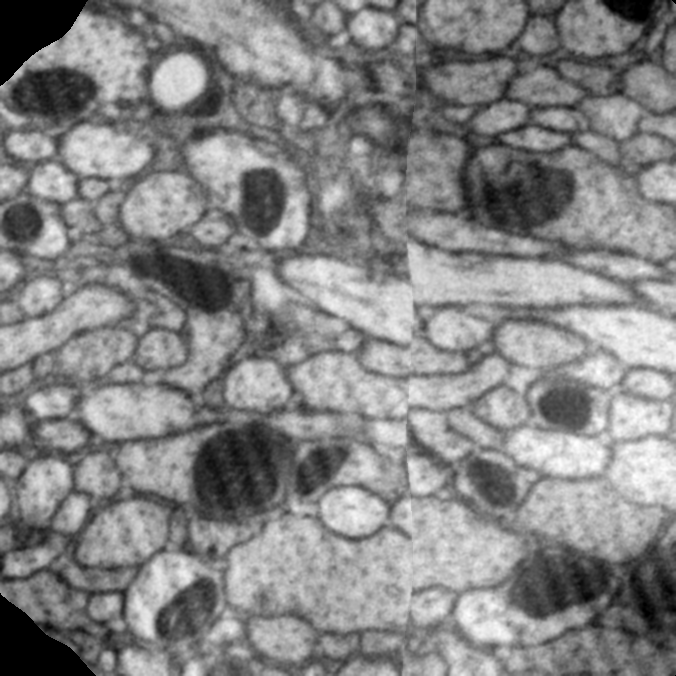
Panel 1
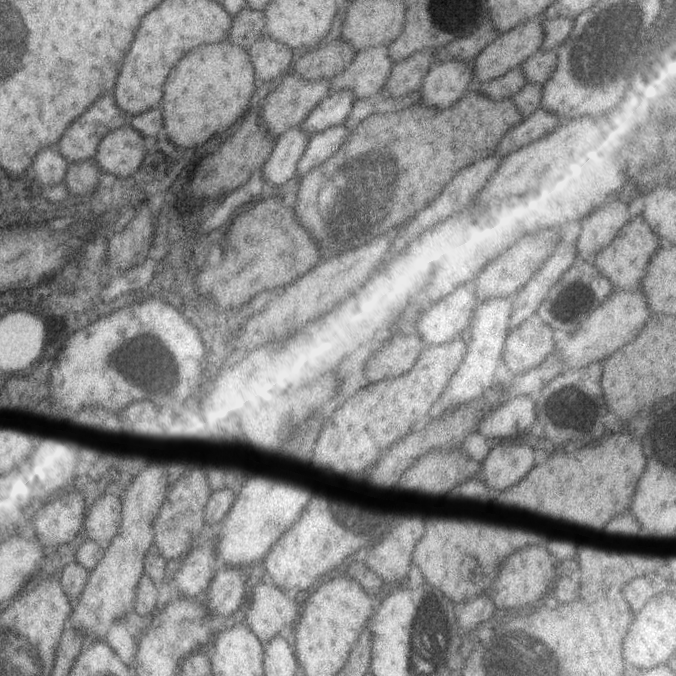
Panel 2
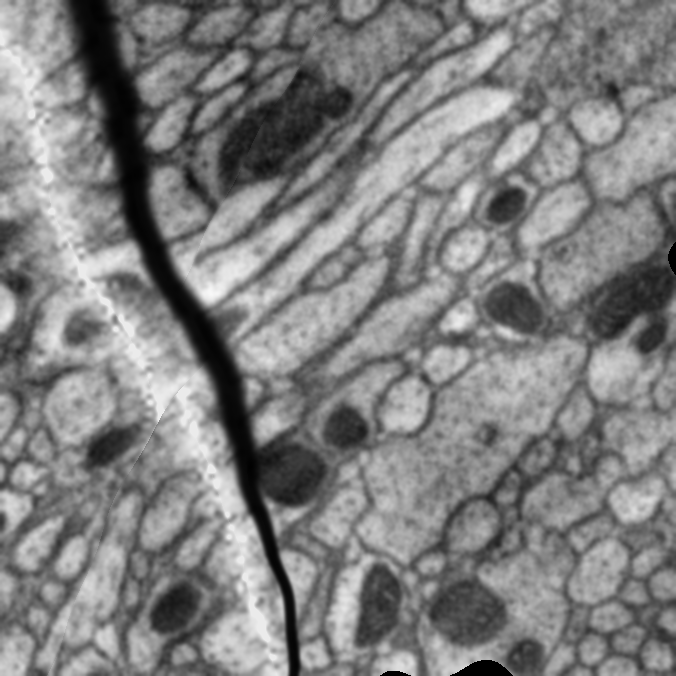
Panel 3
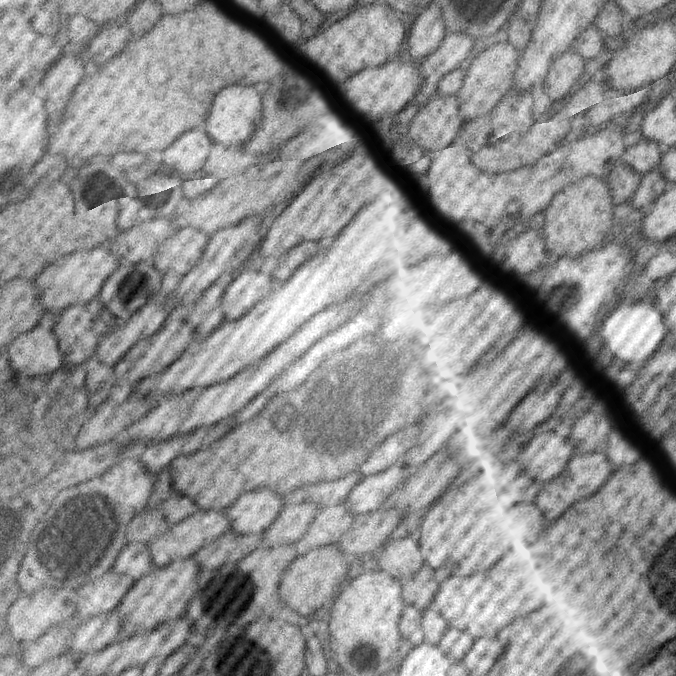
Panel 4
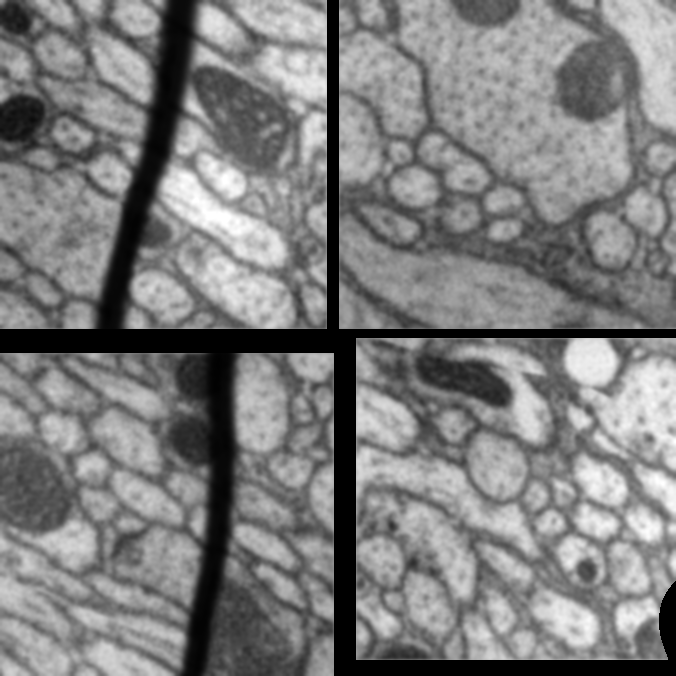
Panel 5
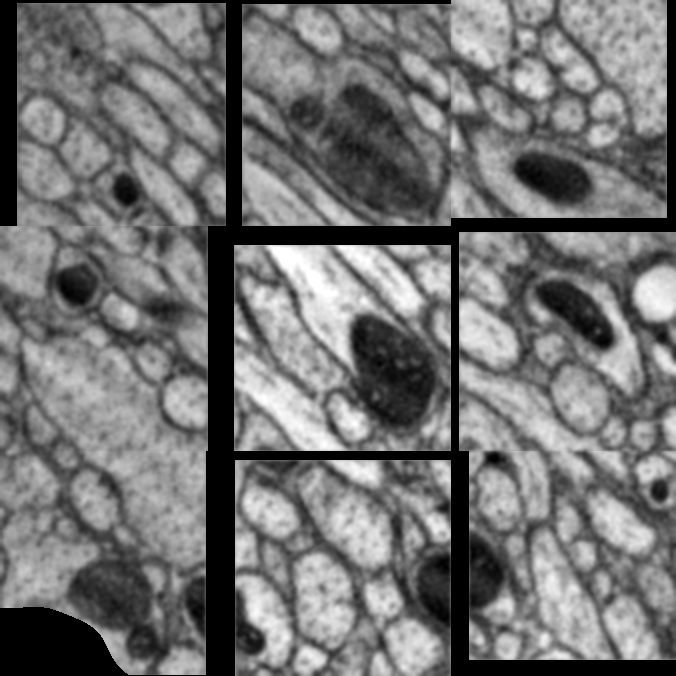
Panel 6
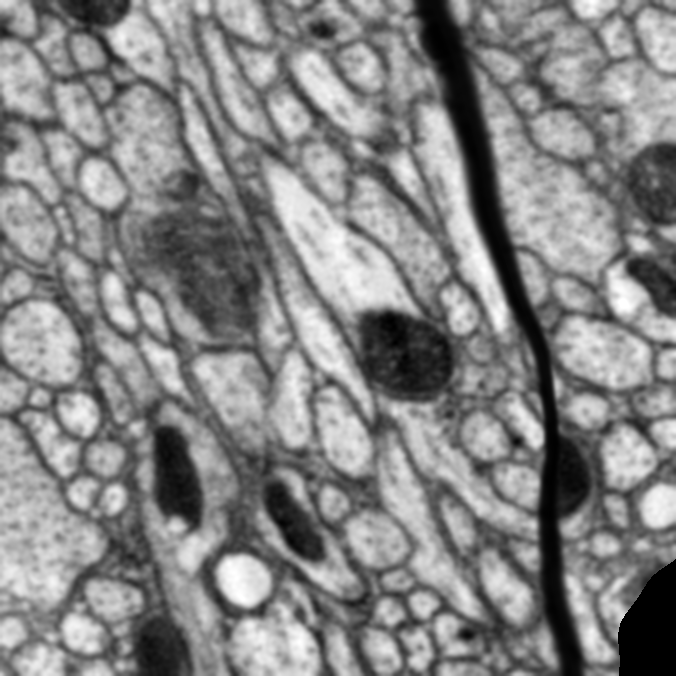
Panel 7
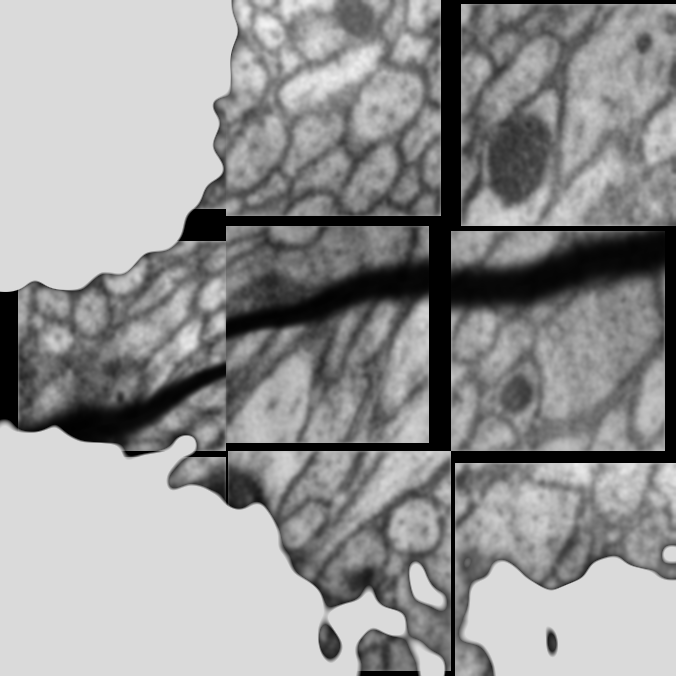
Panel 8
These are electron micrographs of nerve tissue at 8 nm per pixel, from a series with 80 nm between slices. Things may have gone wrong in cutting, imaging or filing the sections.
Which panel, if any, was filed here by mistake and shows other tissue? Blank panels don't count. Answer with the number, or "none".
none

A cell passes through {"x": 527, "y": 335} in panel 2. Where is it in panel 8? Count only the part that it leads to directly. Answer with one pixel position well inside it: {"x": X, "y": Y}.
{"x": 476, "y": 333}

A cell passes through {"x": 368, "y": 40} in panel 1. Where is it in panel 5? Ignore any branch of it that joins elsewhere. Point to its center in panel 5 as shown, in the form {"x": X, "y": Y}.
{"x": 415, "y": 187}

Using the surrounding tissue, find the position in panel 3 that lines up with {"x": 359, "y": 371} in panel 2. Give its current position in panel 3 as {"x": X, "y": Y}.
{"x": 272, "y": 289}

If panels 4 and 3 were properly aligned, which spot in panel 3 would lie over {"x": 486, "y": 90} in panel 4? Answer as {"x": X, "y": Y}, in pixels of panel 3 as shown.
{"x": 167, "y": 506}

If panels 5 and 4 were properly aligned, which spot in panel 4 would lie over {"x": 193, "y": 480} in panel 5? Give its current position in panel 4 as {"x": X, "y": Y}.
{"x": 237, "y": 550}

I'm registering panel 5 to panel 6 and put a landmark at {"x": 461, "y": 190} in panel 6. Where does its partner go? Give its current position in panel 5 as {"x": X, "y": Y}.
{"x": 357, "y": 309}

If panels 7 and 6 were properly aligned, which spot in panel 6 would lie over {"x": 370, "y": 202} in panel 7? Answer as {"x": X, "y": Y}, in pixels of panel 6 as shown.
{"x": 266, "y": 300}

